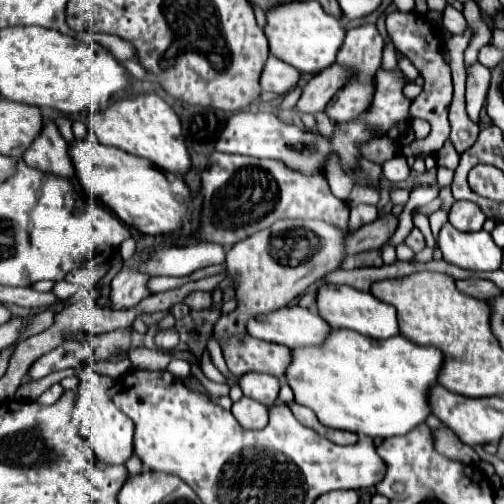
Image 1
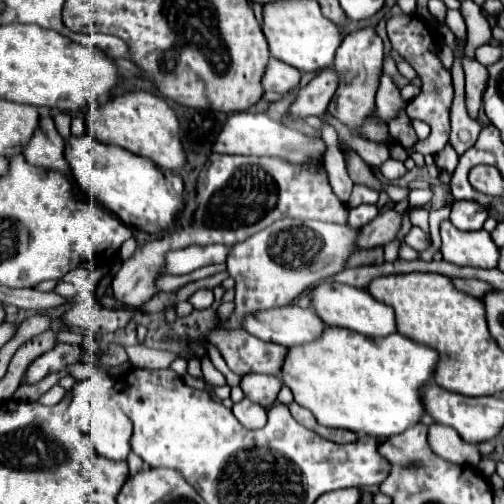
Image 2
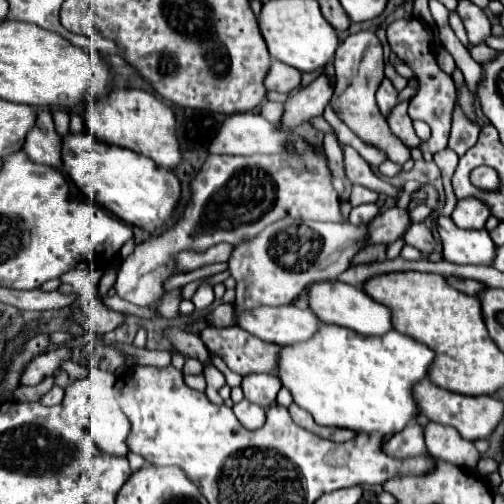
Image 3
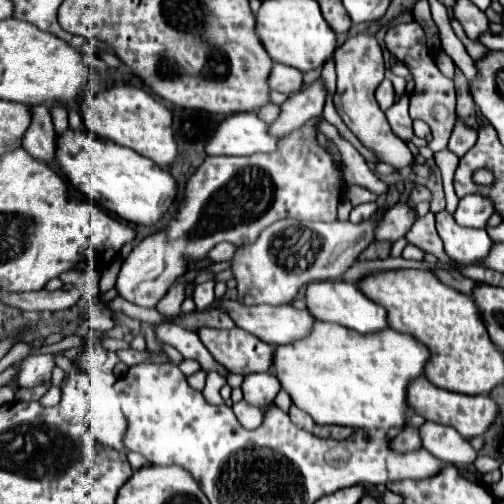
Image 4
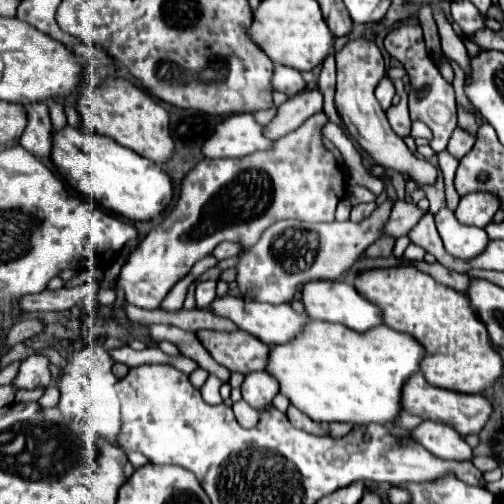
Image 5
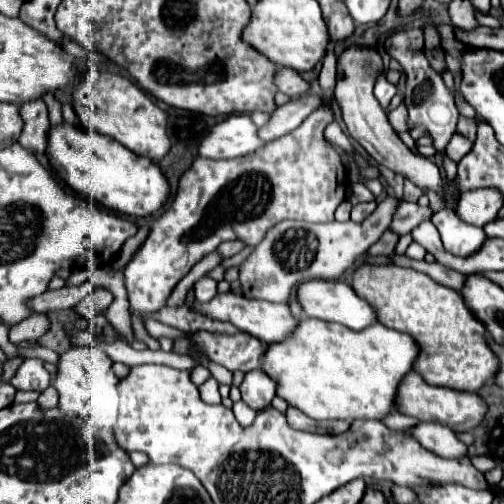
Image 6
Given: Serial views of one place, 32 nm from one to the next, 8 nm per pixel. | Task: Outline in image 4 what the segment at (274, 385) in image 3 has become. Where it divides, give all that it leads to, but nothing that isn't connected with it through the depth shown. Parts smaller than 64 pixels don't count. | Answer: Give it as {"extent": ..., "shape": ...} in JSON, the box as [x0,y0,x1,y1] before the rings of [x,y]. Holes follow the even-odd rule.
{"extent":[242,374,280,408],"shape":[[[248,374],[242,382],[244,400],[258,408],[268,408],[274,402],[278,390],[280,382],[274,374]]]}

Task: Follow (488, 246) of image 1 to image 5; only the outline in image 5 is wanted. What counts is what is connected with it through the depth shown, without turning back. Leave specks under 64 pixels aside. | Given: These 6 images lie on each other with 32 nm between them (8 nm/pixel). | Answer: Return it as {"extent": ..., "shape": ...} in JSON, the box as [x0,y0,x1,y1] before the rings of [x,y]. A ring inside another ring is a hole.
{"extent":[436,208,490,260],"shape":[[[442,208],[436,216],[436,228],[450,256],[460,260],[472,260],[484,252],[490,238],[482,228],[464,226],[454,218],[454,212]]]}

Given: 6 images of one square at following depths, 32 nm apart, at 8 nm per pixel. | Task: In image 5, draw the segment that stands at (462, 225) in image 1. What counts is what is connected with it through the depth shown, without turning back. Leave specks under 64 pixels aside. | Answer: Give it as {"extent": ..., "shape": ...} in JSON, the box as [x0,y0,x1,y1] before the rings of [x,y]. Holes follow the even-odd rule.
{"extent":[456,192,498,228],"shape":[[[472,192],[460,198],[456,218],[460,224],[466,226],[476,226],[476,228],[486,228],[486,224],[492,220],[492,216],[498,210],[498,200],[492,194],[484,192]]]}

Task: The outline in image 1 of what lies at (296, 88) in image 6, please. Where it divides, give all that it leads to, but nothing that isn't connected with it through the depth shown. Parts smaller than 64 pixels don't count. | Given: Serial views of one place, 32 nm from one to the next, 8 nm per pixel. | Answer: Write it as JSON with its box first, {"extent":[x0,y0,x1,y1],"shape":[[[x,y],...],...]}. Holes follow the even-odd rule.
{"extent":[260,56,300,94],"shape":[[[270,56],[260,74],[260,88],[276,94],[286,94],[290,88],[296,86],[298,78],[300,78],[300,72],[296,68],[278,60],[276,56]]]}

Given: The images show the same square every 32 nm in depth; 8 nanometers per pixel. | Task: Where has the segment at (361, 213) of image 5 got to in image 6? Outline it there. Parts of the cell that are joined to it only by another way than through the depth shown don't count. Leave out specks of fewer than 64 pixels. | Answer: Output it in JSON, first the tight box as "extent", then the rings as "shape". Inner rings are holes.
{"extent":[352,202,376,222],"shape":[[[366,202],[366,204],[356,204],[352,208],[352,222],[362,222],[364,218],[368,218],[376,208],[376,202]]]}

